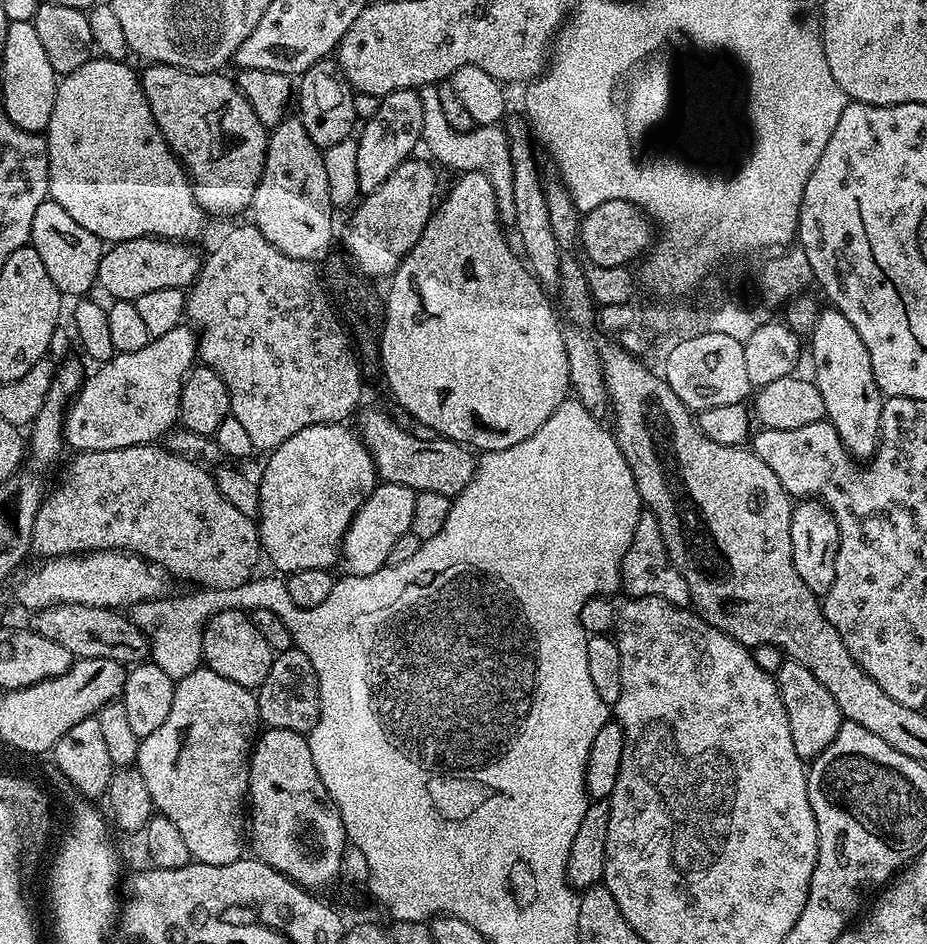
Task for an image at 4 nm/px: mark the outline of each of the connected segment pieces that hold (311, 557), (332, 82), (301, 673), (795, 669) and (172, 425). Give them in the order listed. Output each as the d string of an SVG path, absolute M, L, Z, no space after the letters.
M343 423L315 424L298 430L294 438L286 438L282 446L267 453L264 473L258 476L260 490L260 511L258 513L258 531L260 547L266 560L273 564L280 574L291 574L298 570L315 568L331 569L332 563L342 556L344 535L368 495L376 489L378 477L372 455L368 447Z
M335 59L319 60L310 66L298 80L298 115L302 126L306 126L306 134L310 134L310 142L323 150L349 139L357 127L355 99L354 90Z
M295 646L287 648L285 652L275 653L270 674L266 674L256 692L256 701L261 725L305 734L311 732L320 717L320 687L318 674L314 666L310 666L310 658L306 658L306 654L302 654L302 650Z
M785 659L784 665L774 673L776 685L782 694L782 706L786 706L786 718L790 718L790 738L794 738L794 750L798 750L798 758L806 762L815 760L838 734L842 717L838 710L838 702L830 695L830 690L802 666L802 662Z
M181 326L161 336L153 336L142 350L122 352L103 361L96 373L80 386L64 418L64 438L69 449L76 452L122 450L126 446L155 444L163 441L177 427L180 418L180 395L184 378L198 360L198 336L191 327Z

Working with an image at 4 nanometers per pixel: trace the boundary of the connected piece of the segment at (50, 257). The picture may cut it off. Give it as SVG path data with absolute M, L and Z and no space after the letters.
M51 198L44 200L34 213L30 246L38 250L38 258L42 258L46 274L50 274L50 282L54 282L65 297L84 298L91 293L88 292L91 288L97 287L96 275L100 259L104 257L105 241L78 226L78 222L74 222L74 218L70 218L70 214L66 214L66 210Z

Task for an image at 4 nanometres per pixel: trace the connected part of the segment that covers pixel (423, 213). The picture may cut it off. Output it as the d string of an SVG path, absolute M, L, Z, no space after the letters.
M416 159L404 160L402 166L398 166L398 170L394 170L394 174L390 174L390 178L386 178L386 182L378 186L378 190L367 193L355 205L356 213L348 220L343 251L350 257L356 271L365 278L391 277L409 250L418 242L418 238L422 238L422 230L432 217L438 200L437 169L427 159Z

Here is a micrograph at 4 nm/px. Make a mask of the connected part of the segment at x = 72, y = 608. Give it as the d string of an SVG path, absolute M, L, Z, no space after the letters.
M55 604L39 609L35 613L34 630L58 646L66 646L73 658L114 658L114 662L125 666L135 666L147 661L150 656L148 639L140 627L132 621L131 615L115 608L82 606L81 604Z

